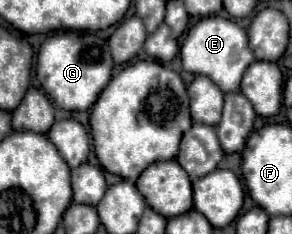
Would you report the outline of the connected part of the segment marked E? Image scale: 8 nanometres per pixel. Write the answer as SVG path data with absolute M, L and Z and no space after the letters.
M210 16L210 18L202 18L200 22L196 22L188 30L180 56L182 56L184 70L192 74L208 76L214 84L220 86L222 92L236 92L240 88L242 70L246 70L248 64L256 60L248 48L246 32L236 22L228 18L220 18L220 16Z

